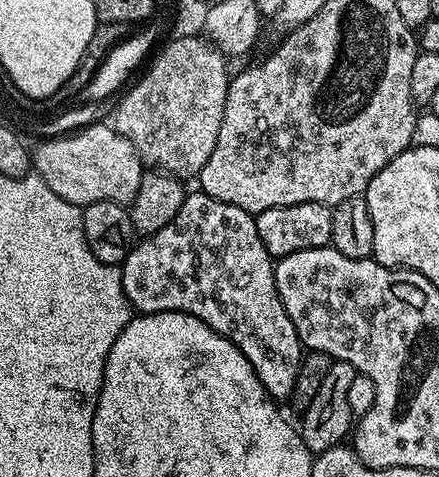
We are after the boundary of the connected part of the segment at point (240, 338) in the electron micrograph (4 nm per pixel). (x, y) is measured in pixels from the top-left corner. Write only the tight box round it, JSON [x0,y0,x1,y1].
[120,191,296,355]

